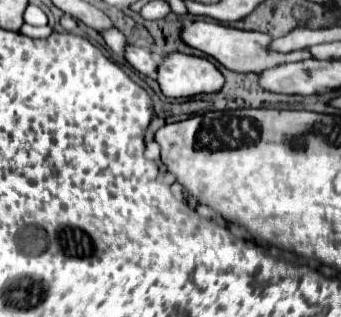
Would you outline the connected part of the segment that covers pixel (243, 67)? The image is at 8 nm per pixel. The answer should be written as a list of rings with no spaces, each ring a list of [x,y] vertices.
[[[195,20],[191,24],[185,24],[179,32],[181,40],[185,44],[189,44],[191,48],[197,48],[201,52],[205,52],[207,56],[213,56],[215,60],[219,60],[225,68],[235,70],[235,72],[263,72],[263,68],[275,66],[275,64],[283,64],[283,62],[295,62],[295,60],[305,60],[311,58],[307,56],[307,50],[297,50],[297,52],[289,52],[289,54],[277,54],[277,52],[269,52],[267,44],[271,42],[269,34],[263,32],[251,32],[251,30],[239,30],[239,28],[231,28],[231,26],[223,26],[215,20]]]

